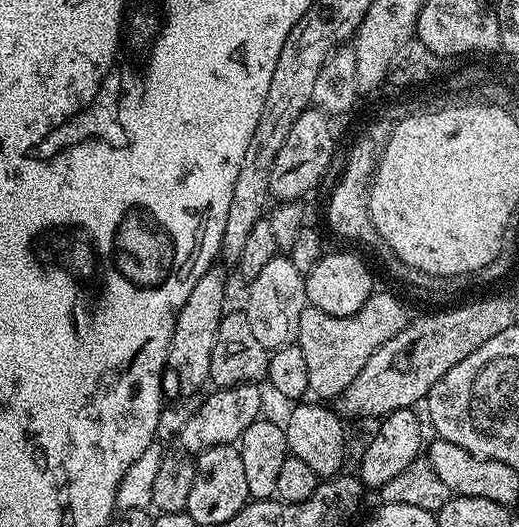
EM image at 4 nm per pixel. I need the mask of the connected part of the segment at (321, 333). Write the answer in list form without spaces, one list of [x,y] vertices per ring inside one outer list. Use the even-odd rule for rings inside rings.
[[[372,293],[370,300],[353,316],[329,316],[315,306],[307,305],[301,312],[301,328],[297,345],[309,367],[310,393],[319,400],[335,400],[353,384],[357,372],[385,340],[397,336],[409,321],[409,310],[394,293]],[[331,398],[331,399],[327,399]]]

